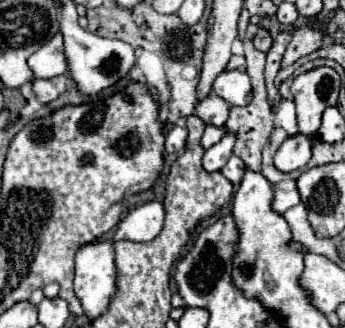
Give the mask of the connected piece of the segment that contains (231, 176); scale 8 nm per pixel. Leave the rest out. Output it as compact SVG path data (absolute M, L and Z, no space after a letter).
M230 156L230 160L226 162L226 166L220 170L234 186L238 186L238 180L242 180L242 172L246 172L244 162L238 156Z

